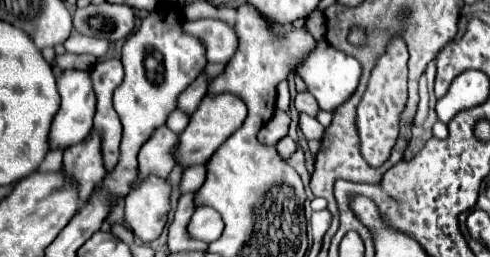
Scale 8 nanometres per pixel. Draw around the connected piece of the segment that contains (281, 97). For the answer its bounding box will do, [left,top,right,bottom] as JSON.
[276,81,290,111]

